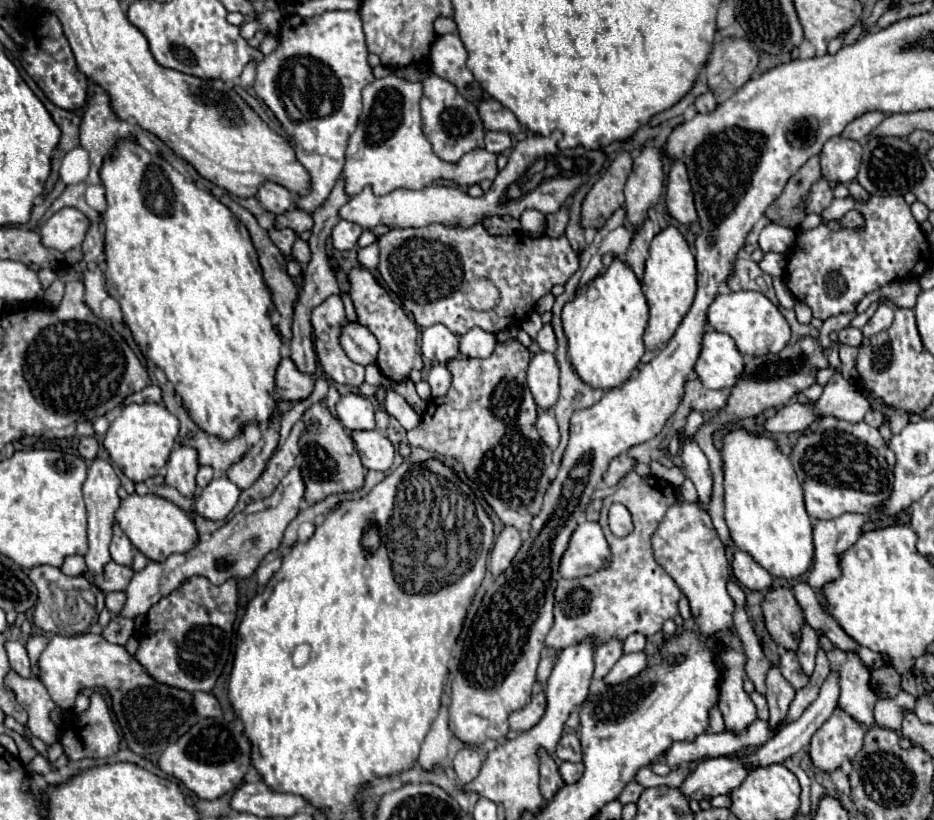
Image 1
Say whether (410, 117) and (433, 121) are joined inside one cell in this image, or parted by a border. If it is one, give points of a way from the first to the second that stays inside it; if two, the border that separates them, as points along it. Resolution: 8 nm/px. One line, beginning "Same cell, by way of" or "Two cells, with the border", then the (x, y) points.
Two cells, with the border (421, 82), (423, 84), (423, 94), (420, 110), (424, 134), (432, 143), (433, 151), (444, 160)

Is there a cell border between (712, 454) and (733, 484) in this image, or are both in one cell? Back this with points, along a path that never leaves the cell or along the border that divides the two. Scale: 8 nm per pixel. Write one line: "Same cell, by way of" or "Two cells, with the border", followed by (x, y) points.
Two cells, with the border (721, 452), (724, 469), (723, 487), (725, 490), (723, 499), (725, 504), (724, 518), (733, 542), (732, 546)

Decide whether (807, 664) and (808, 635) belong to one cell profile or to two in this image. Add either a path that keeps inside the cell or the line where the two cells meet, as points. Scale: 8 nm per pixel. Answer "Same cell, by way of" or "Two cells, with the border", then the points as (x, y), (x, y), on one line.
Same cell, by way of (811, 650)

